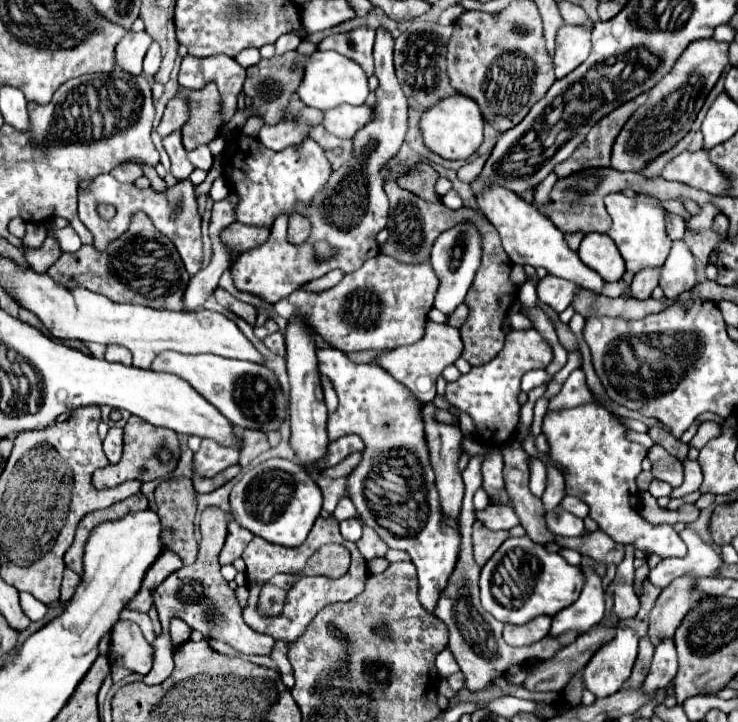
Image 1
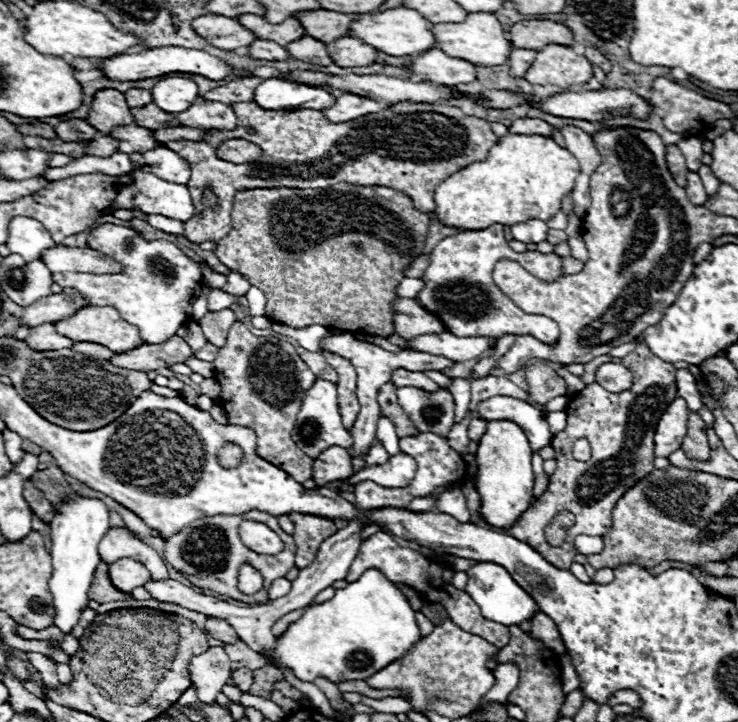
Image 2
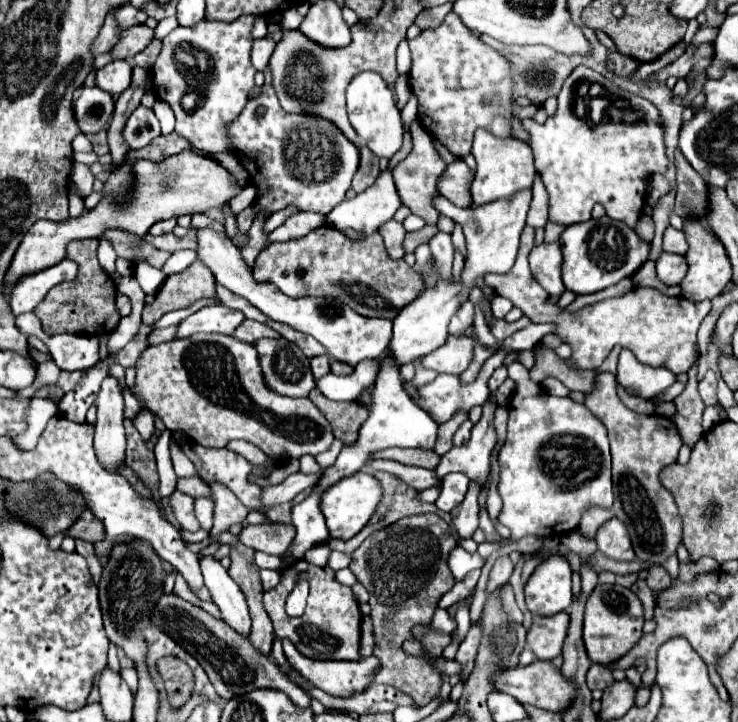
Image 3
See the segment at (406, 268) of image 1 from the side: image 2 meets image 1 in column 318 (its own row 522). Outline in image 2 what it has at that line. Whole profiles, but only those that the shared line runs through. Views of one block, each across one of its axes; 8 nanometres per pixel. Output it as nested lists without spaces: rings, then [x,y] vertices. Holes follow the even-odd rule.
[[[290,514],[290,520],[294,522],[294,544],[296,544],[296,556],[294,564],[296,568],[306,568],[310,562],[314,562],[316,552],[328,536],[338,532],[334,520],[312,516],[312,514]]]

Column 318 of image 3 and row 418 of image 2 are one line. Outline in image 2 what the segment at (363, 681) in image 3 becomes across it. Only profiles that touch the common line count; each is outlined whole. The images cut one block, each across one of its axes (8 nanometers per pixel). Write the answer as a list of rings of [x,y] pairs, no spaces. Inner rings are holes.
[[[676,398],[670,404],[670,408],[666,408],[654,436],[656,456],[666,458],[668,454],[672,454],[682,446],[682,440],[688,432],[688,416],[690,416],[690,408],[686,408],[686,400],[682,398]]]

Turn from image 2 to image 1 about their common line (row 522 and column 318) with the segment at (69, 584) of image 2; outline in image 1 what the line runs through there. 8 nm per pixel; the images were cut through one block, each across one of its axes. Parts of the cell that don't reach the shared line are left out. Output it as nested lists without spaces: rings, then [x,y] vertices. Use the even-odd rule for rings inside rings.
[[[316,50],[304,66],[304,78],[302,78],[296,94],[306,106],[312,106],[318,110],[330,110],[340,104],[360,106],[360,104],[364,104],[364,100],[368,96],[368,78],[366,78],[364,70],[356,62],[348,60],[346,56],[342,56],[338,52]]]

